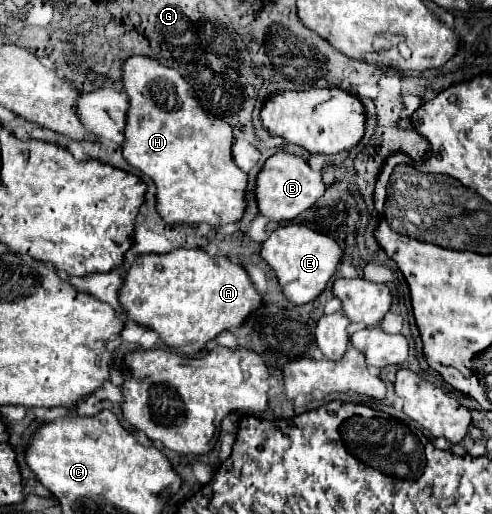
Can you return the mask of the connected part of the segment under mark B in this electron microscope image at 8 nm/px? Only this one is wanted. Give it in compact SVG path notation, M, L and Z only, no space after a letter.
M280 151L266 159L264 167L256 175L256 203L260 213L270 221L292 221L300 213L304 213L308 207L312 207L322 193L326 191L326 185L322 181L322 173L316 173L308 167L306 159L290 155L286 151Z

